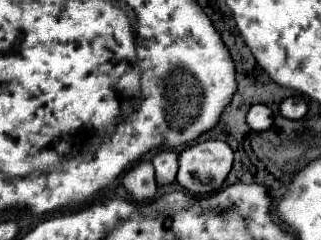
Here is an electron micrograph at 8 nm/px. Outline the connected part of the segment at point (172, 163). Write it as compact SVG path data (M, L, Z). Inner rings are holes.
M161 151L151 159L155 167L155 179L159 185L169 185L175 181L177 161L179 161L179 155L173 151Z

